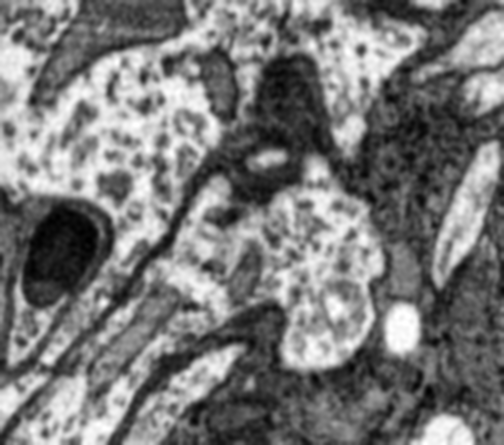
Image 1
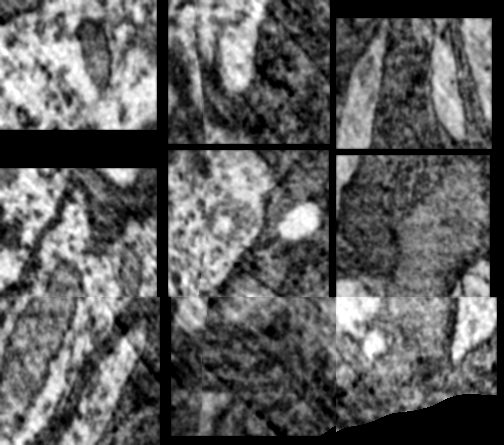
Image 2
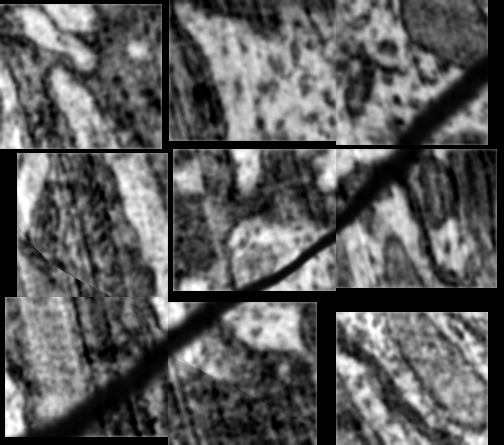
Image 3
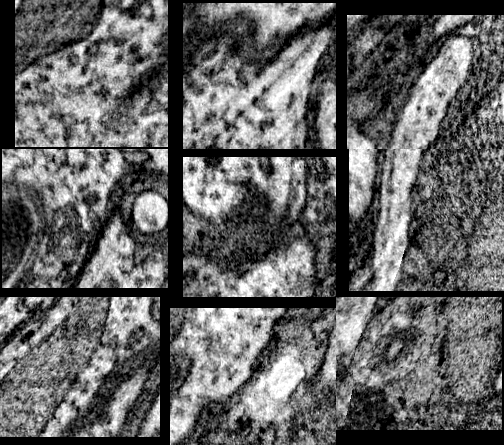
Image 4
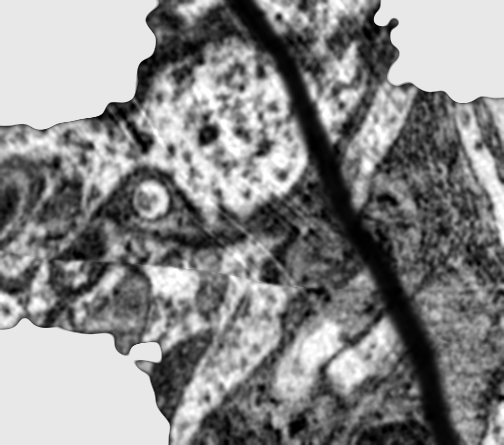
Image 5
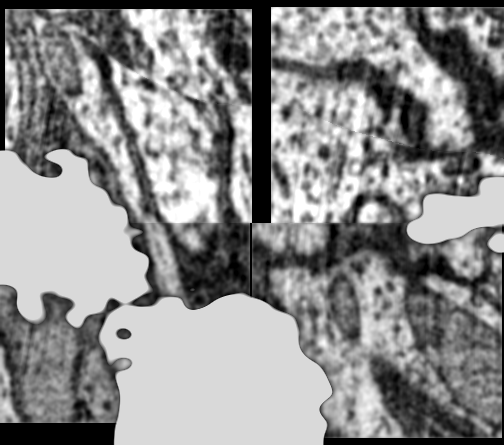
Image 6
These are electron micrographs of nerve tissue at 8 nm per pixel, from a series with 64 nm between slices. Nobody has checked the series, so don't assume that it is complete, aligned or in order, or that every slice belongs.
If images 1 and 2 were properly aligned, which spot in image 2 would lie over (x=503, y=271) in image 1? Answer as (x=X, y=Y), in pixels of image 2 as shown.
(x=390, y=167)

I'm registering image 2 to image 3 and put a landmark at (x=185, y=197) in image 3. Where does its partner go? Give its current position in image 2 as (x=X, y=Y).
(x=312, y=116)

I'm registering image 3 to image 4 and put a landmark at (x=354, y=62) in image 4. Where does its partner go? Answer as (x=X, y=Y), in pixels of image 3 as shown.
(x=155, y=60)

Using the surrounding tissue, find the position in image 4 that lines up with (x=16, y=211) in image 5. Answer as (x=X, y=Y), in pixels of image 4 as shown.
(x=24, y=238)

